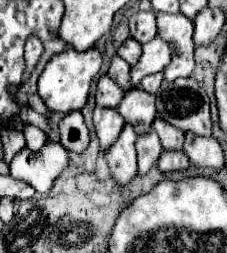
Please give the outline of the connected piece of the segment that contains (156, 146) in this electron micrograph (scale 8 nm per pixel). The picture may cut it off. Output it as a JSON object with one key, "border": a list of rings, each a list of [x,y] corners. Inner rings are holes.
{"border":[[[156,131],[140,135],[136,141],[136,151],[138,151],[138,175],[146,175],[150,167],[156,165],[162,153],[162,145]]]}

